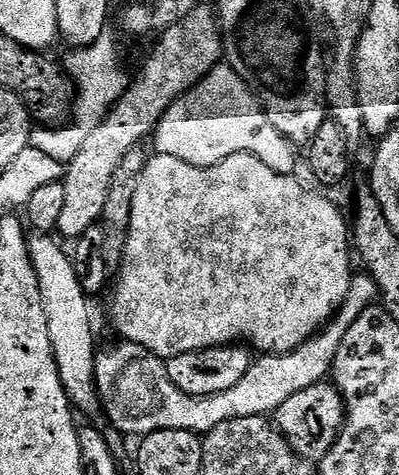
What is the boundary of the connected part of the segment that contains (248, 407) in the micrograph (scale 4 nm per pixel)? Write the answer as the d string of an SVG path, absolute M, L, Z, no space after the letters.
M367 274L352 275L351 289L345 302L339 307L338 312L323 325L322 329L307 339L301 346L297 346L291 352L278 354L263 354L254 362L246 365L245 371L236 380L233 386L221 390L212 396L187 396L180 391L167 374L166 363L160 357L153 355L145 346L140 344L128 344L118 342L112 348L107 348L95 357L95 389L99 392L99 402L102 415L107 415L107 420L119 432L127 436L142 438L157 430L185 430L196 434L212 432L217 426L249 416L267 416L274 414L288 398L298 394L300 390L309 390L309 386L322 384L331 376L331 363L335 361L337 346L341 346L341 338L345 336L345 330L357 320L366 308L372 307L377 300L376 284Z

